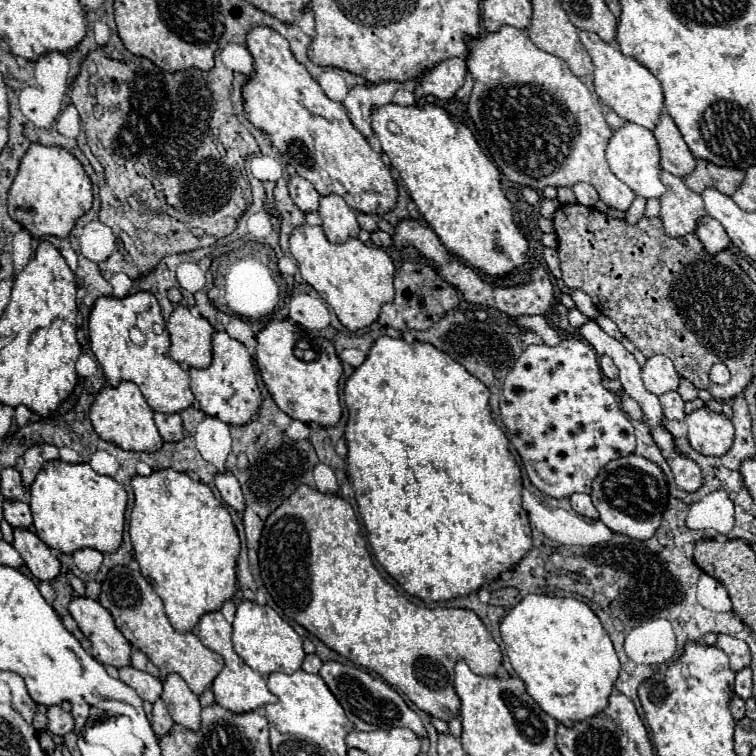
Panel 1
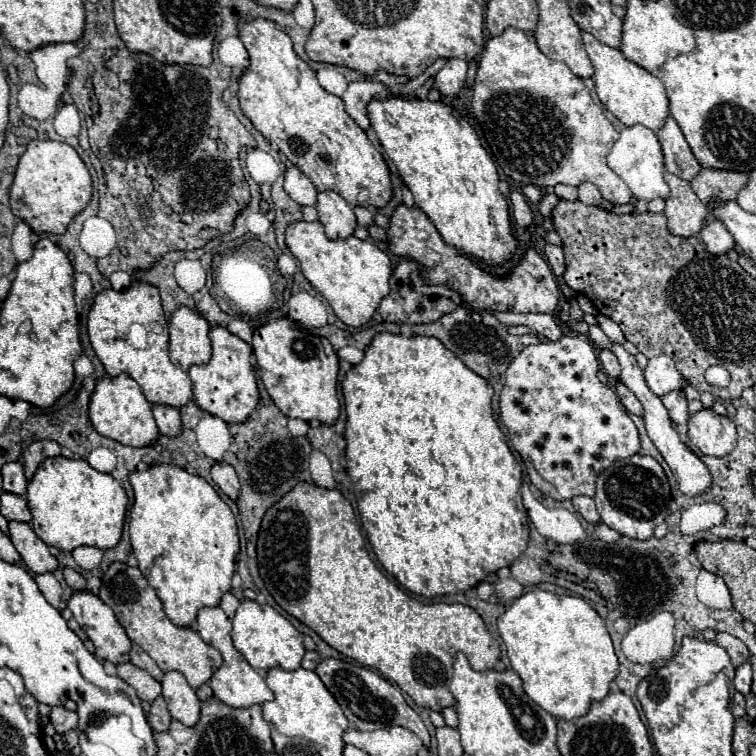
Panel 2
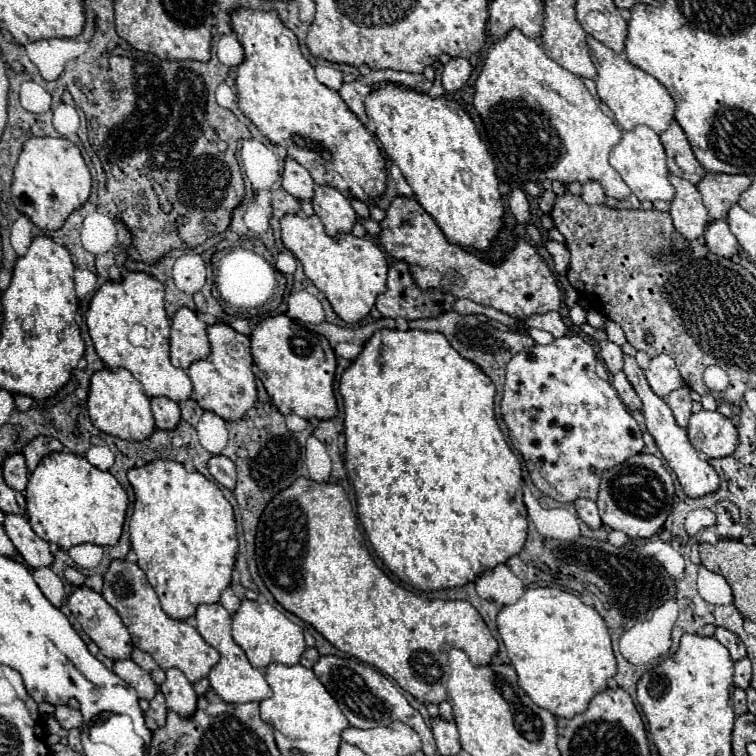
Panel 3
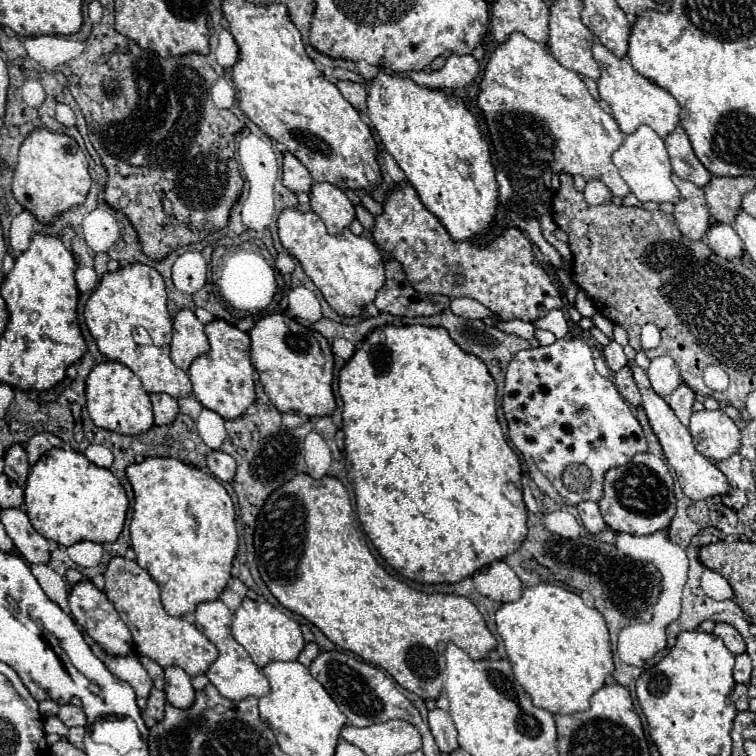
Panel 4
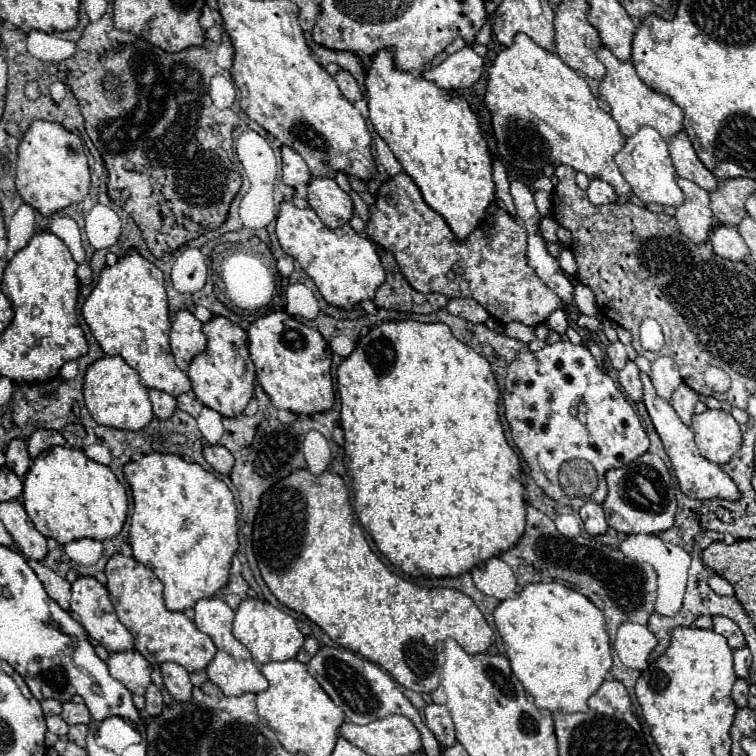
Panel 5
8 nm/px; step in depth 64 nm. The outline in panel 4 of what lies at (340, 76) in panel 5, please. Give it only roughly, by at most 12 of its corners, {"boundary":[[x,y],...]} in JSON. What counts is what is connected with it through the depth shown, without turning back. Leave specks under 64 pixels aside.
{"boundary":[[338,82],[340,94],[366,112],[366,88],[356,82]]}

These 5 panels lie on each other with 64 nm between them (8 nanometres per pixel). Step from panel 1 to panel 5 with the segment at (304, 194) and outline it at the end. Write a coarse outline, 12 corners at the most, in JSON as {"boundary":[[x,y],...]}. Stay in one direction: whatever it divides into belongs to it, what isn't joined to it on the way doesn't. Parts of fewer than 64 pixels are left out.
{"boundary":[[282,146],[282,180],[300,186],[312,180],[306,162]]}

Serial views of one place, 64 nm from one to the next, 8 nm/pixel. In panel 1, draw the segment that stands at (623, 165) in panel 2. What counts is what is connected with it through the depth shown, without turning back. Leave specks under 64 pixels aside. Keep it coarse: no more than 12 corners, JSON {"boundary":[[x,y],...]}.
{"boundary":[[638,124],[614,130],[608,166],[634,194],[660,198],[660,152]]}

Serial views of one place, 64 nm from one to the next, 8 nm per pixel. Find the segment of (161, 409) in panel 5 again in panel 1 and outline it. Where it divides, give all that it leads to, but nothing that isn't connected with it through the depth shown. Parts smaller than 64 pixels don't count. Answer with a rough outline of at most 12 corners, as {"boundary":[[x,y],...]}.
{"boundary":[[154,414],[164,442],[184,440],[178,414]]}

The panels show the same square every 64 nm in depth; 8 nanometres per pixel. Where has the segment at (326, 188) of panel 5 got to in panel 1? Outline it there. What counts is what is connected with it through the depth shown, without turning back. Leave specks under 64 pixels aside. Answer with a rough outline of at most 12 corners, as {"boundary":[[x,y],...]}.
{"boundary":[[322,196],[318,214],[332,244],[356,238],[356,212],[340,196]]}

